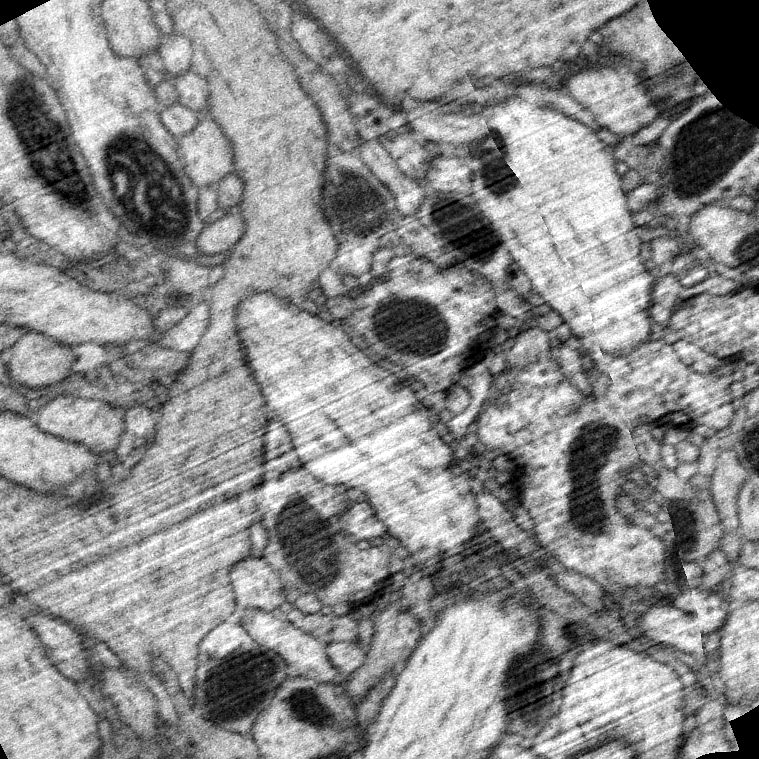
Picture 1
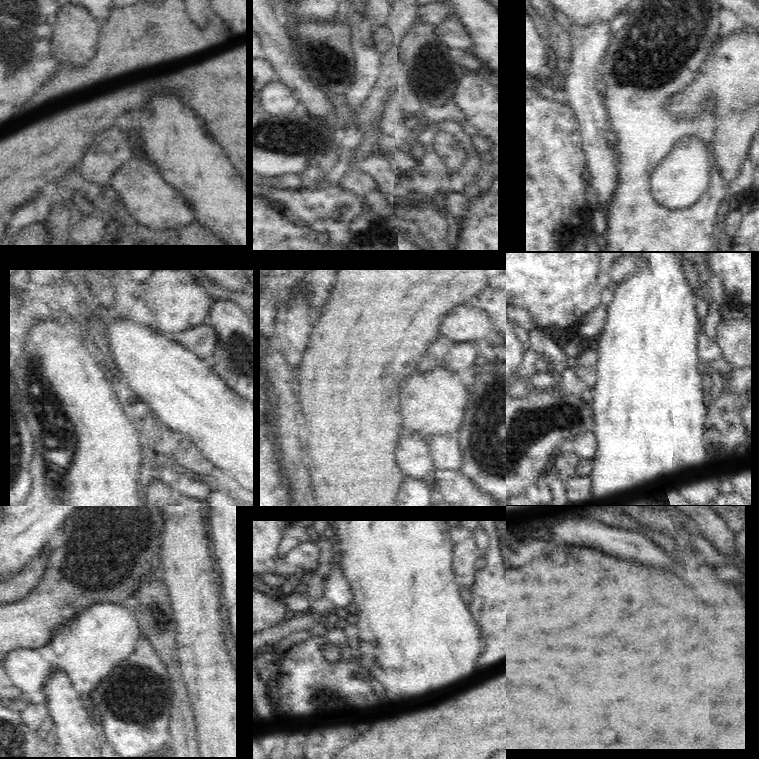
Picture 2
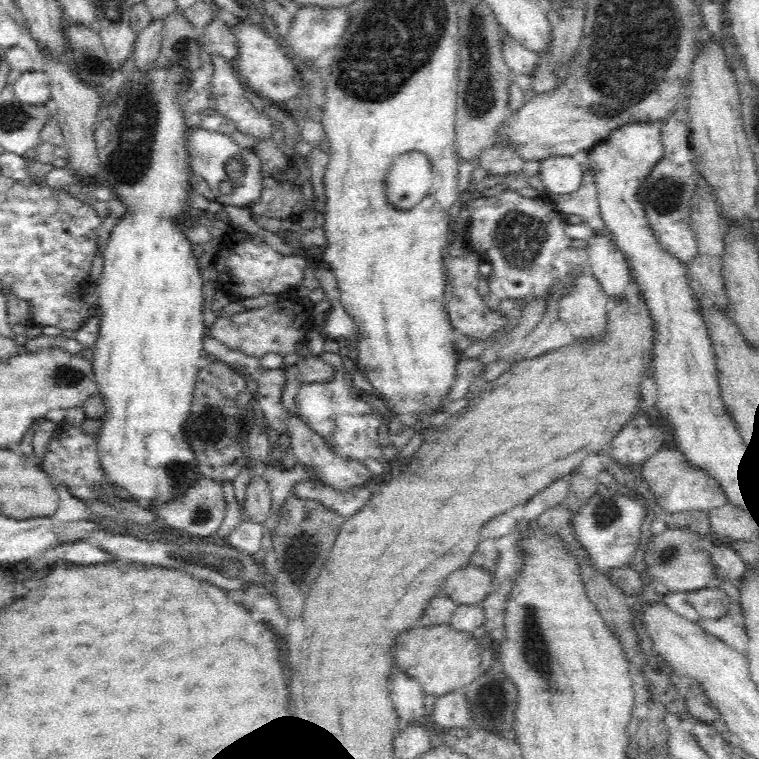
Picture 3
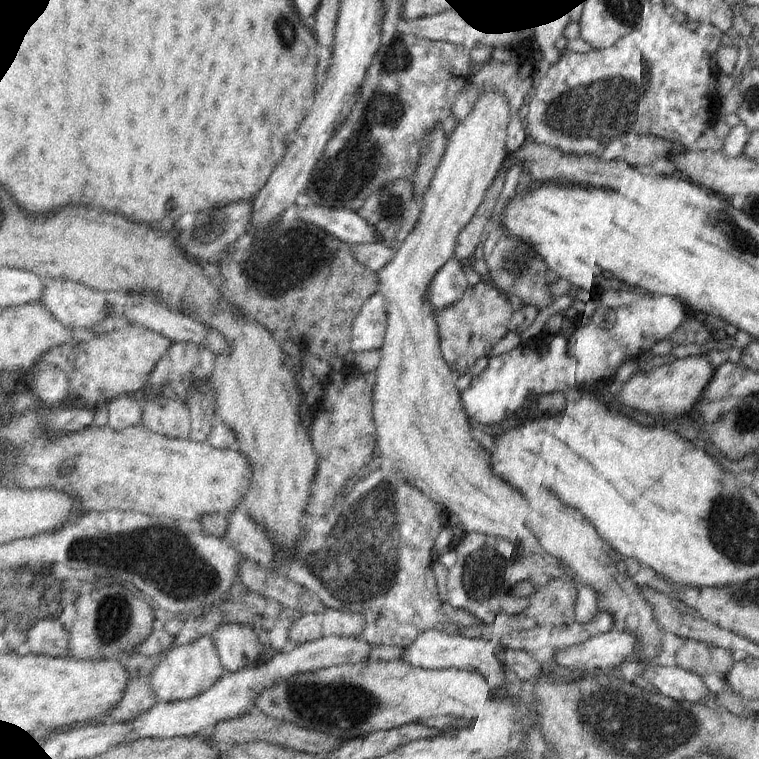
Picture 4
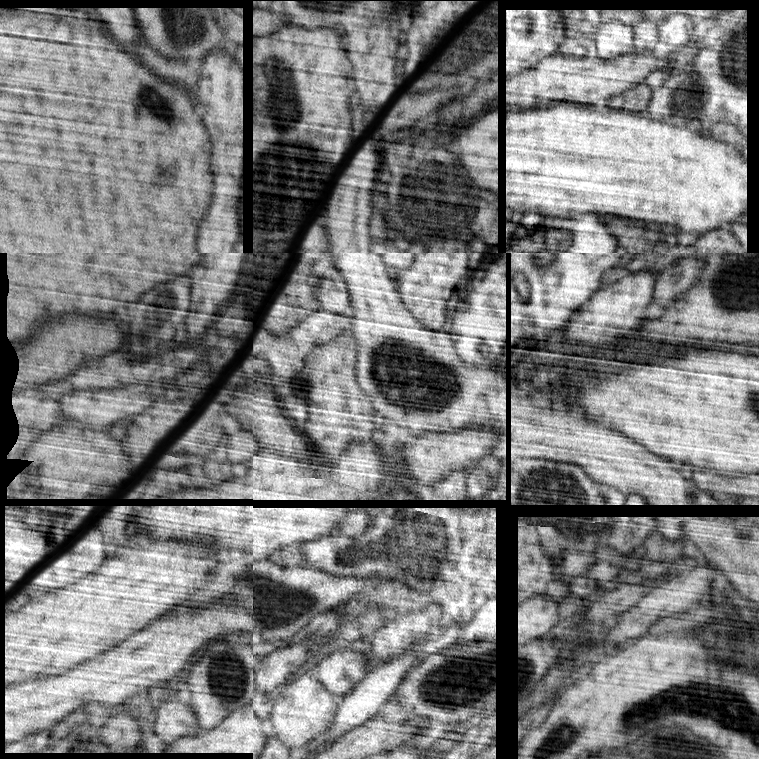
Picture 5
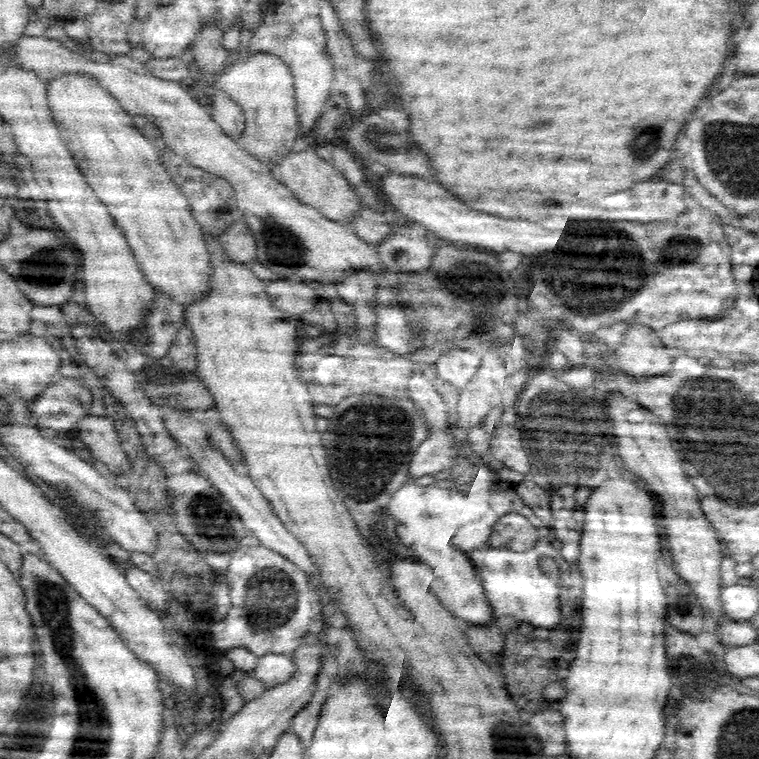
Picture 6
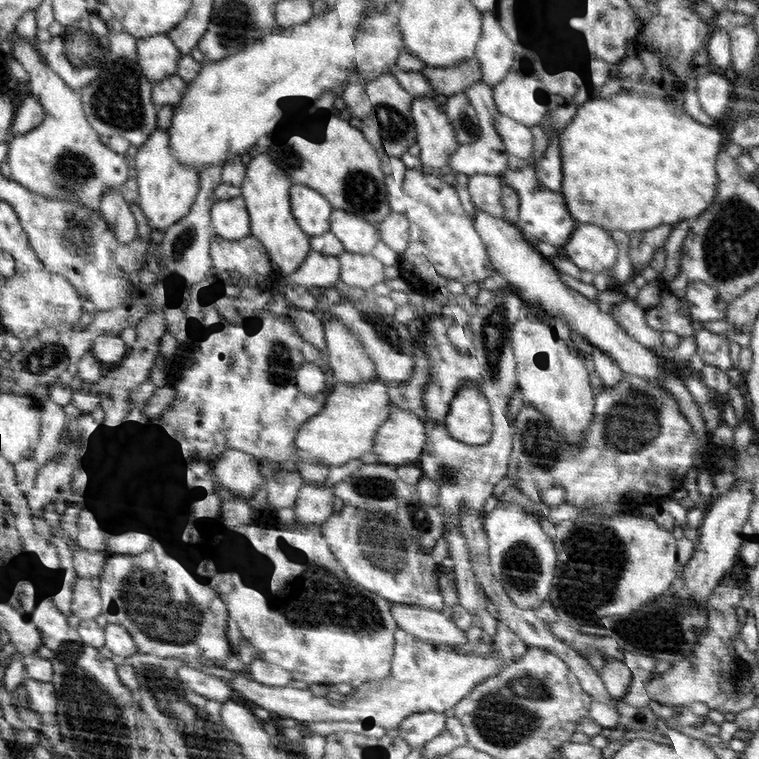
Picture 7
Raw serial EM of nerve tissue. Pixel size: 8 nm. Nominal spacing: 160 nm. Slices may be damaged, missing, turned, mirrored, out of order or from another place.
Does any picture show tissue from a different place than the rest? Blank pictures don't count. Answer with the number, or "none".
7

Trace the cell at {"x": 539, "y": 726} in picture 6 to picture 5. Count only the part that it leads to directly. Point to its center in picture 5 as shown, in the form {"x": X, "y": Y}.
{"x": 713, "y": 247}

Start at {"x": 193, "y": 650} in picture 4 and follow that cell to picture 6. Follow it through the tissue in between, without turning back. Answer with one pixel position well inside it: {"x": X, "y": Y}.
{"x": 19, "y": 370}

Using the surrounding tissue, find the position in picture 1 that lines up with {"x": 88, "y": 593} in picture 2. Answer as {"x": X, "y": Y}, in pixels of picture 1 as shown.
{"x": 309, "y": 751}

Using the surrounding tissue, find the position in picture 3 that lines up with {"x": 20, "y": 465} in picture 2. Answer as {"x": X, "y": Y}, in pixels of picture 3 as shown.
{"x": 520, "y": 720}

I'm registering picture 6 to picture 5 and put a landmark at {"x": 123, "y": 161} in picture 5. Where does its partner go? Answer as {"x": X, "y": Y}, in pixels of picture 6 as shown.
{"x": 583, "y": 135}

